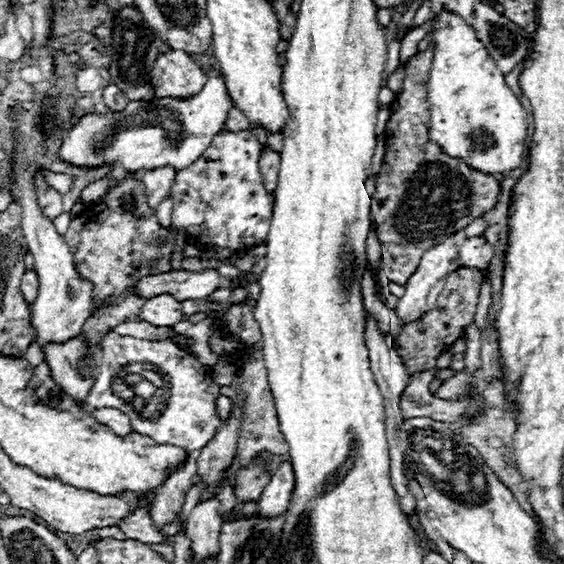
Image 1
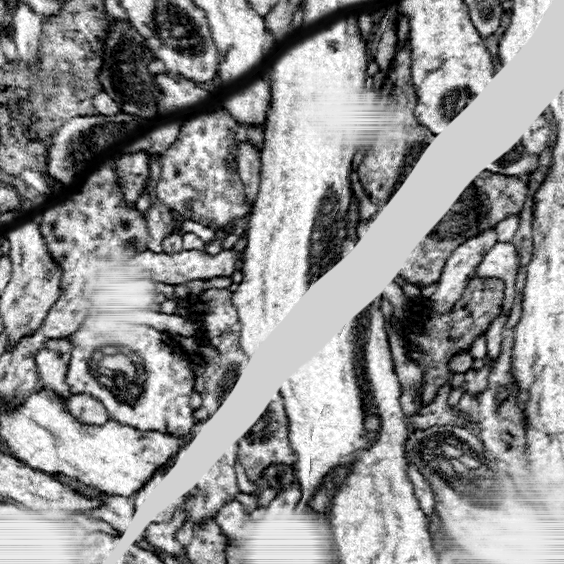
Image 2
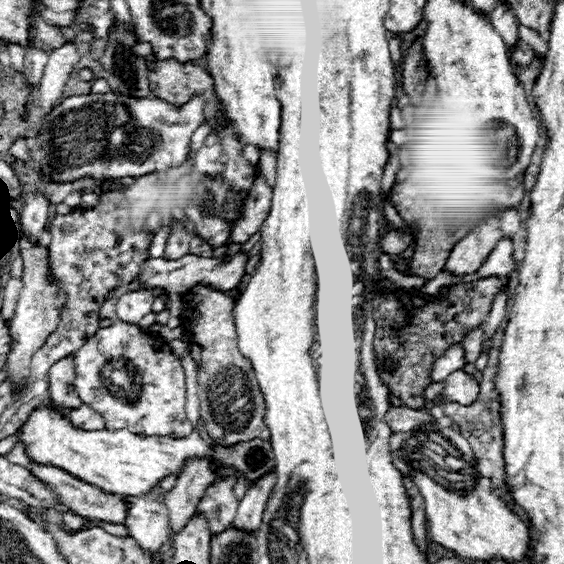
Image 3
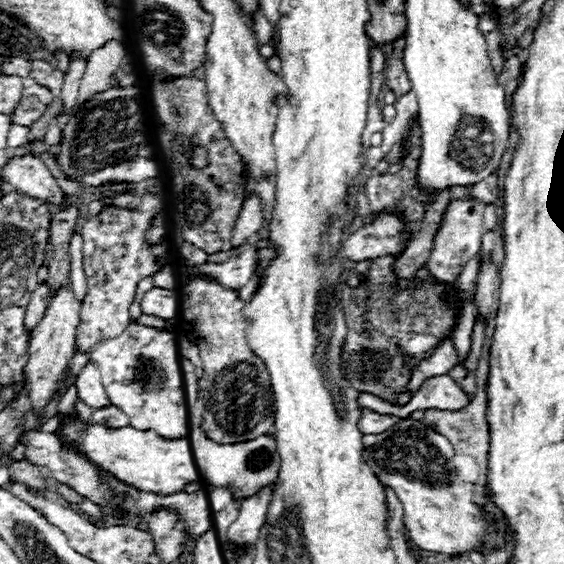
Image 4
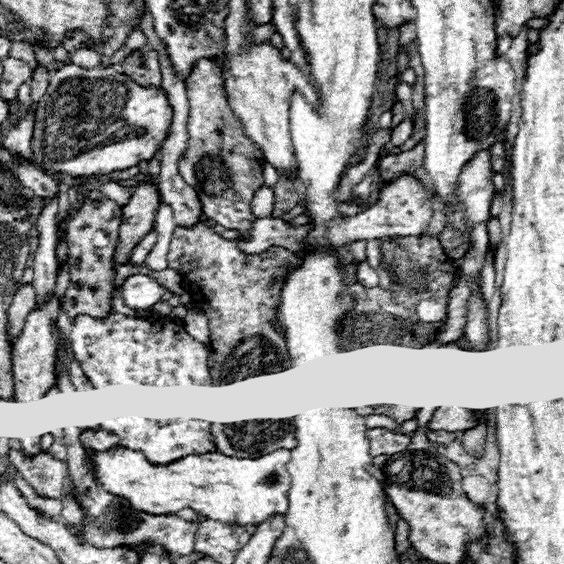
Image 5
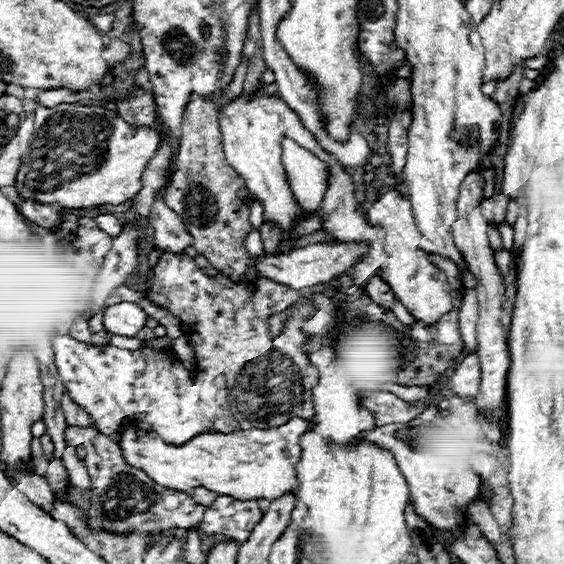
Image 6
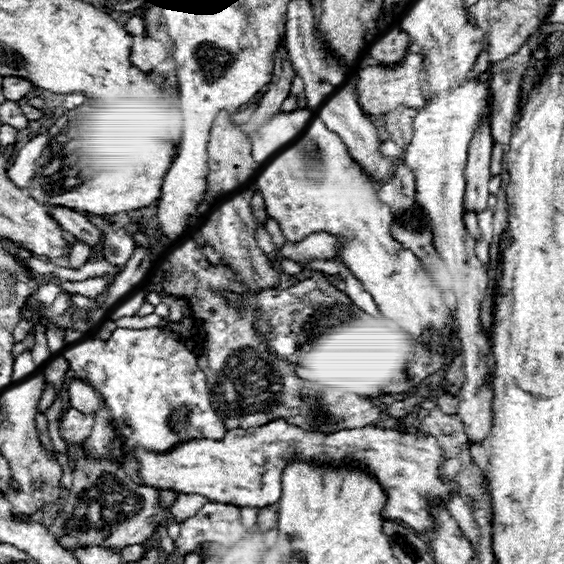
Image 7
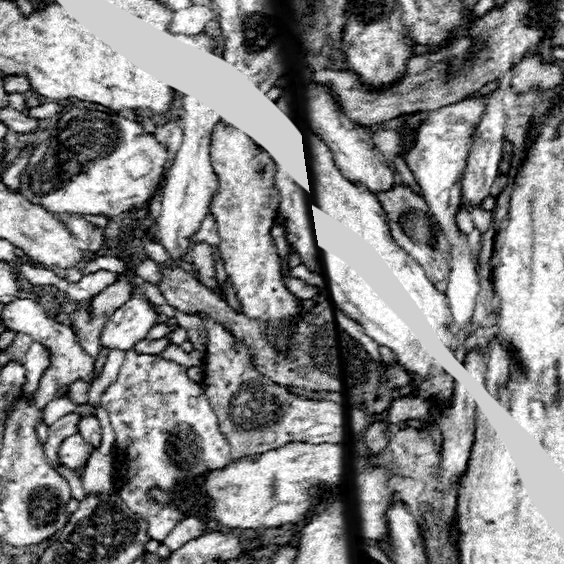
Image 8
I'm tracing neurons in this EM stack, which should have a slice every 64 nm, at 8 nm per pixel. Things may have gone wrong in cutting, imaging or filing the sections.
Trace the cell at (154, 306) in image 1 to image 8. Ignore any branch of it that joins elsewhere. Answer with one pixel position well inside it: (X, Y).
(131, 323)

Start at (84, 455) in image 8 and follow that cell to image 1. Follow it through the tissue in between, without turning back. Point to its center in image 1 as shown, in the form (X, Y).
(118, 422)

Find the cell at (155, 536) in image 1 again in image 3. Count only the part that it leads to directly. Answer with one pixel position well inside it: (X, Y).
(86, 500)

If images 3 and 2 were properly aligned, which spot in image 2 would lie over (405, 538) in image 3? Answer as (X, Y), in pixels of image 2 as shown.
(413, 538)

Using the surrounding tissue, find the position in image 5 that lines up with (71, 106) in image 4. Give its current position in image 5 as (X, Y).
(44, 84)

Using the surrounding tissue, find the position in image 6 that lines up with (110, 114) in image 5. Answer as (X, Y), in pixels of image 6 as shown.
(98, 146)

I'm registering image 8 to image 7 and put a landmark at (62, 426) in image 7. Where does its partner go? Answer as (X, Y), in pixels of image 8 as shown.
(65, 448)

